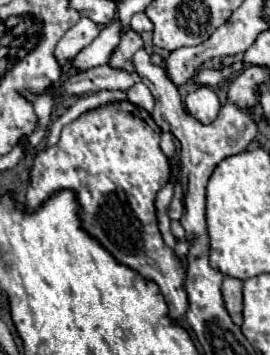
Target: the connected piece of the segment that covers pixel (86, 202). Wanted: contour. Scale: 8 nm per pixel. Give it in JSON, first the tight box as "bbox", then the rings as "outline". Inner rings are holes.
{"bbox":[25,101,187,321],"outline":[[[117,101],[83,113],[65,125],[55,147],[35,155],[25,191],[25,211],[35,213],[59,191],[73,191],[79,203],[81,229],[103,245],[117,263],[135,269],[145,281],[159,287],[171,305],[169,317],[179,321],[187,309],[185,265],[171,247],[163,243],[155,217],[155,195],[171,179],[169,159],[159,147],[161,129],[149,113],[129,101]]]}

